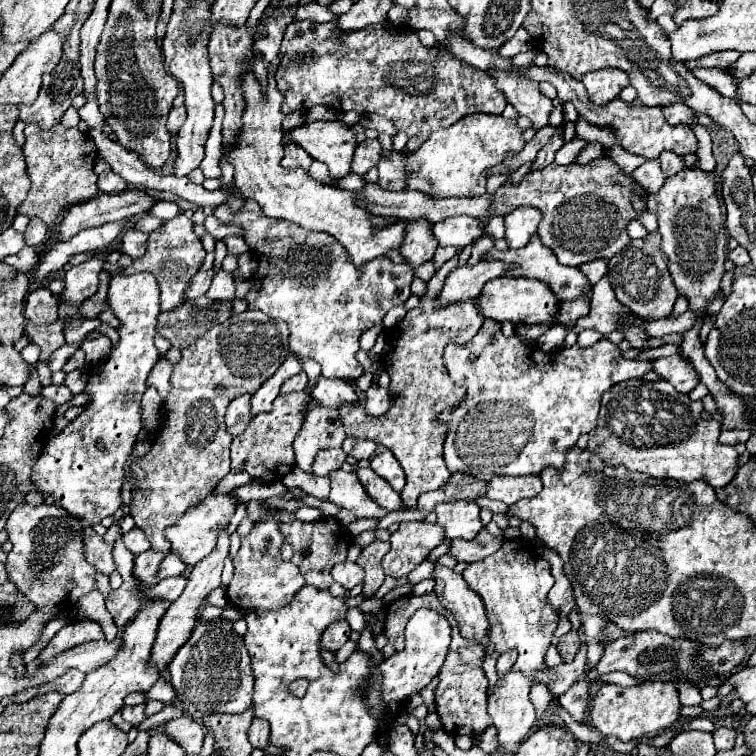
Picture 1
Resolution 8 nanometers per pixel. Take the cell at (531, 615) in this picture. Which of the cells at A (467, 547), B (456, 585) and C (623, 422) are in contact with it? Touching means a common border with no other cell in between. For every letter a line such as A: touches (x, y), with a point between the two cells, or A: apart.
A: touches (488, 555)
B: touches (482, 603)
C: apart

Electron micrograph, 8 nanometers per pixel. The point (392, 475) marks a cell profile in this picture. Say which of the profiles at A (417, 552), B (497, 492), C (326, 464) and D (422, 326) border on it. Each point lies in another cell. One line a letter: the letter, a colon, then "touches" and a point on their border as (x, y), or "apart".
A: apart
B: apart
C: apart
D: touches (400, 466)

